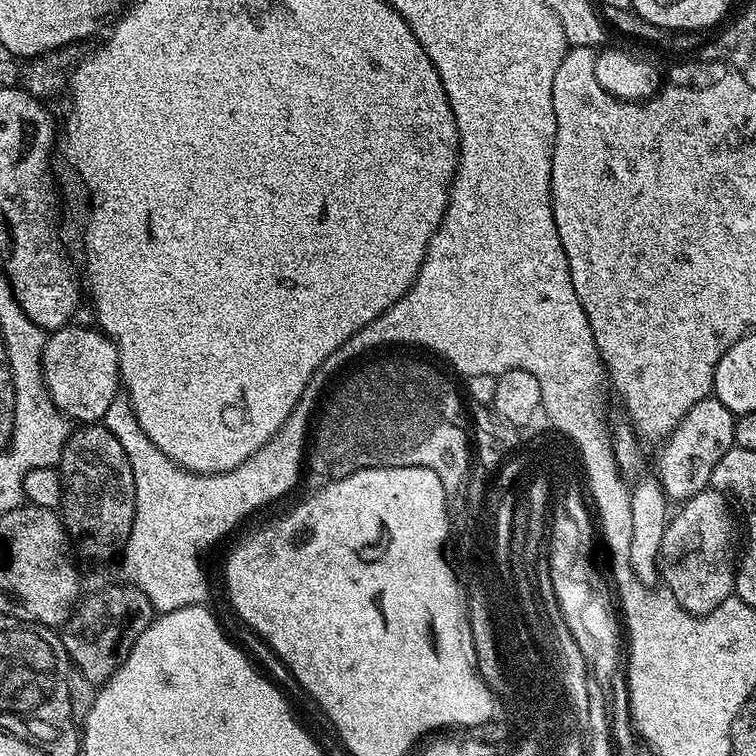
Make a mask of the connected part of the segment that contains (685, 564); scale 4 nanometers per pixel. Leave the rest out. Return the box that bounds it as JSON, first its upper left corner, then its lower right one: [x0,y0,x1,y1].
[658,490,738,616]

